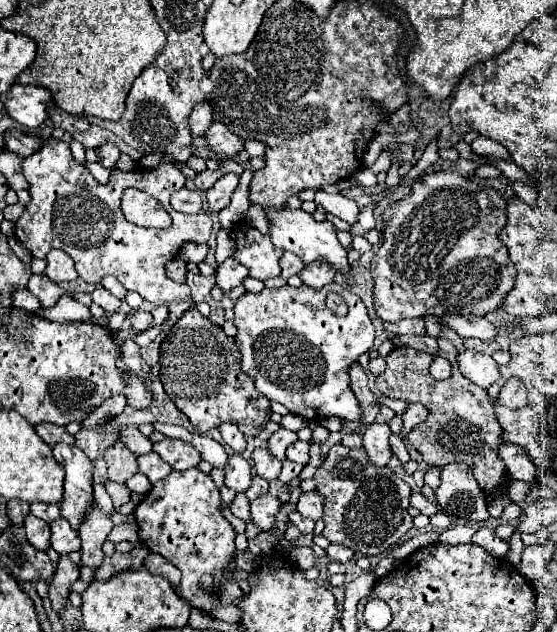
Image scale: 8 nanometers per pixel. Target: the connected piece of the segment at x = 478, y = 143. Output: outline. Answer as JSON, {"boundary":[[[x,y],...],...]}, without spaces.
{"boundary":[[[478,137],[472,143],[472,151],[476,155],[482,155],[482,157],[488,157],[488,159],[494,159],[494,161],[512,161],[510,153],[500,143],[496,143],[492,139],[486,139],[486,137]]]}

